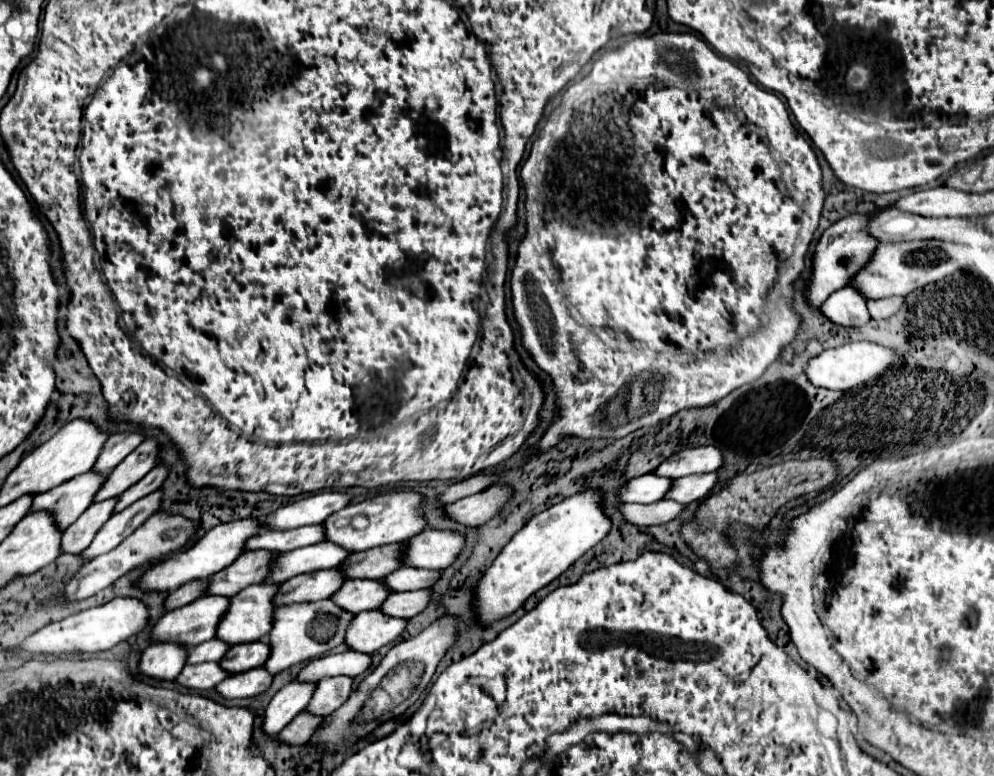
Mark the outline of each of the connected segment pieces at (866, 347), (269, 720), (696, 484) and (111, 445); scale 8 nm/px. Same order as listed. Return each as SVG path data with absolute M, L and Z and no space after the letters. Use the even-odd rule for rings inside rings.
M867 341L847 343L847 345L841 345L835 349L827 349L827 351L819 353L817 357L811 357L805 365L805 373L815 387L845 391L845 389L851 389L859 383L865 383L865 381L877 377L883 369L887 369L891 363L895 363L897 357L899 355L895 351L881 347L881 345L875 345L875 343L867 343Z
M291 681L281 691L277 691L275 697L265 707L261 731L267 737L275 737L297 713L301 713L305 709L305 705L309 703L315 687L317 687L315 683Z
M717 473L689 475L689 477L683 477L683 479L677 479L677 481L673 481L671 491L667 491L667 495L663 499L673 499L681 505L701 501L713 491L715 481L717 481Z
M115 433L107 439L103 445L103 451L99 453L99 459L95 461L93 469L95 473L109 473L115 469L123 457L127 457L139 443L143 441L141 433Z

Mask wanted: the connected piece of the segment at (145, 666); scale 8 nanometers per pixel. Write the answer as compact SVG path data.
M153 643L141 653L139 673L157 681L173 681L185 667L187 649L175 643Z

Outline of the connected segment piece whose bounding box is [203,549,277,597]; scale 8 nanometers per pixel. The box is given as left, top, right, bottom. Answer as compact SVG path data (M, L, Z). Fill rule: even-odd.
M247 551L231 563L231 567L225 567L223 571L217 571L207 579L207 589L203 595L223 595L233 597L247 585L261 583L265 575L269 573L269 563L277 555L269 551Z

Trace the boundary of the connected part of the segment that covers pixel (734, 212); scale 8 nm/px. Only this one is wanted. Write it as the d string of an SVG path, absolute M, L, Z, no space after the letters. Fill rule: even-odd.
M661 33L653 37L635 37L633 41L625 43L617 51L607 51L603 57L599 57L593 63L593 71L579 83L571 85L565 95L563 103L553 111L551 117L559 117L561 123L551 133L551 143L543 147L541 159L537 163L531 163L528 159L522 165L520 178L526 194L526 233L519 245L517 263L511 275L511 293L513 293L513 307L515 317L521 325L521 337L527 351L533 355L535 363L551 375L555 389L557 389L557 405L559 405L559 417L551 425L551 429L543 435L543 439L535 445L539 451L547 451L553 445L557 445L565 435L575 435L581 439L595 439L595 437L625 437L641 427L655 425L661 419L667 419L675 415L677 411L691 409L691 407L707 407L715 401L729 395L733 389L751 383L763 375L763 371L779 359L781 349L791 343L799 329L799 317L793 315L783 303L775 315L767 315L767 323L761 323L759 313L765 303L767 291L771 285L775 285L781 263L787 263L787 283L793 283L799 277L799 267L803 267L803 255L811 243L813 231L817 229L821 207L823 207L823 187L821 187L821 167L817 163L817 155L811 149L811 145L803 139L803 135L793 127L789 113L783 105L783 101L765 89L759 89L755 83L747 79L747 73L735 65L731 59L715 53L705 41L701 41L695 35L689 33ZM739 117L745 117L745 123L741 123ZM575 119L581 119L587 127L587 135L581 139L573 137L571 125ZM771 149L781 155L781 161L791 167L791 185L799 191L799 197L795 197L793 187L789 183L781 183L781 167L775 163ZM523 167L531 167L531 171L523 171ZM755 321L755 331L751 335L739 335L747 333L747 323ZM592 325L605 327L607 331L623 331L633 341L629 349L632 351L617 351L607 349L607 345L597 343L601 341ZM636 343L645 343L656 355L649 355L647 350L636 348Z

